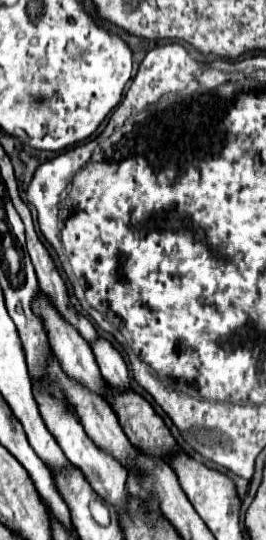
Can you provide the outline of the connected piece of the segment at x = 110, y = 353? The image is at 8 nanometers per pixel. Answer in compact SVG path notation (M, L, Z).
M96 338L96 342L92 342L90 348L94 350L94 358L98 362L98 368L102 370L102 378L106 378L106 382L118 390L128 390L128 366L120 352L104 338Z

